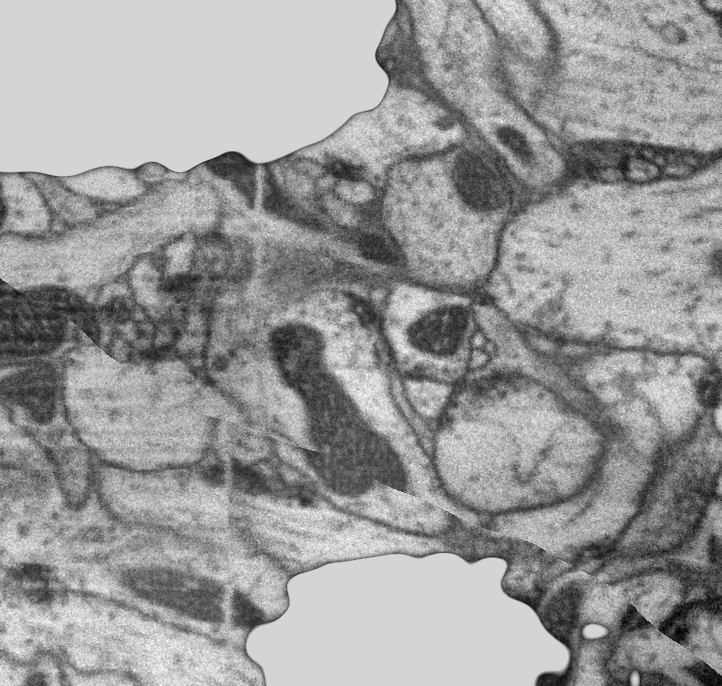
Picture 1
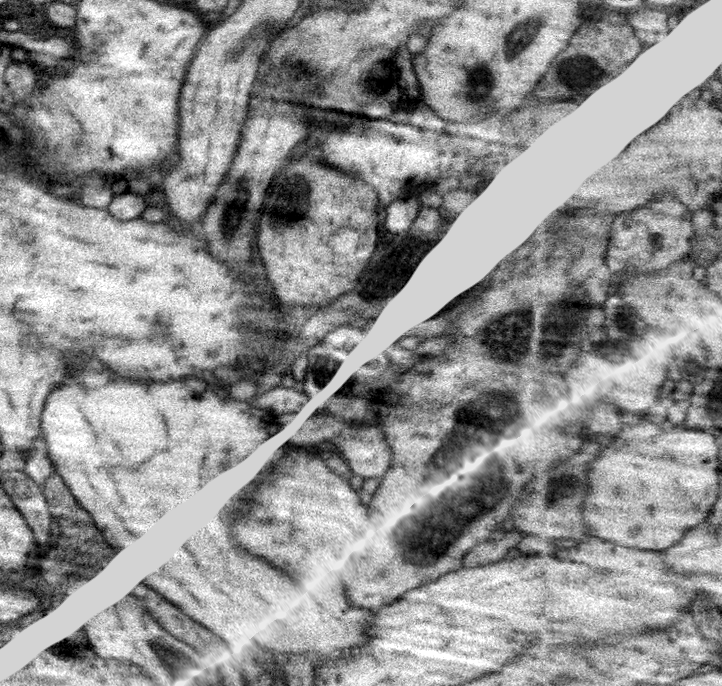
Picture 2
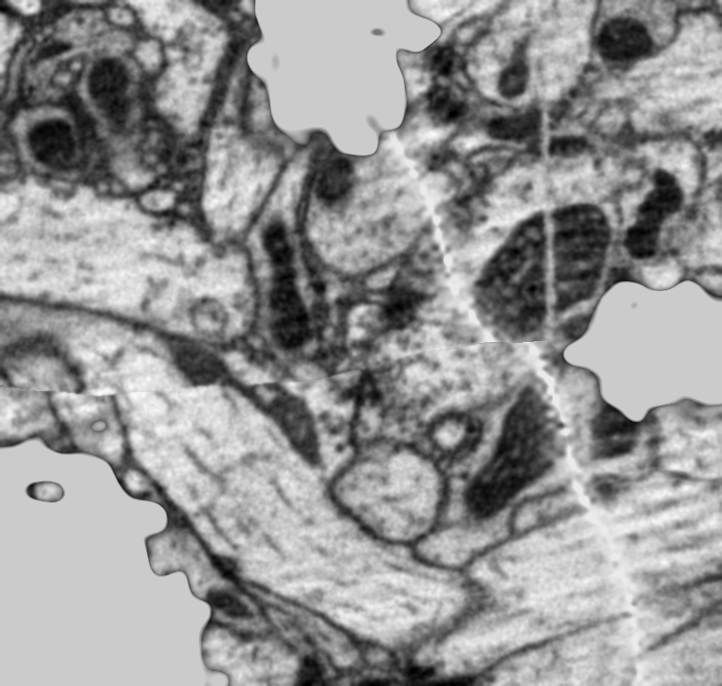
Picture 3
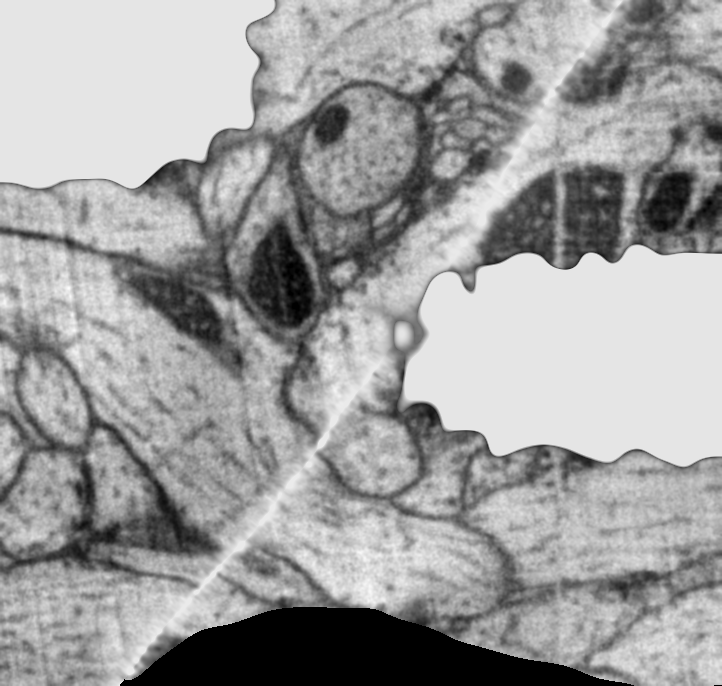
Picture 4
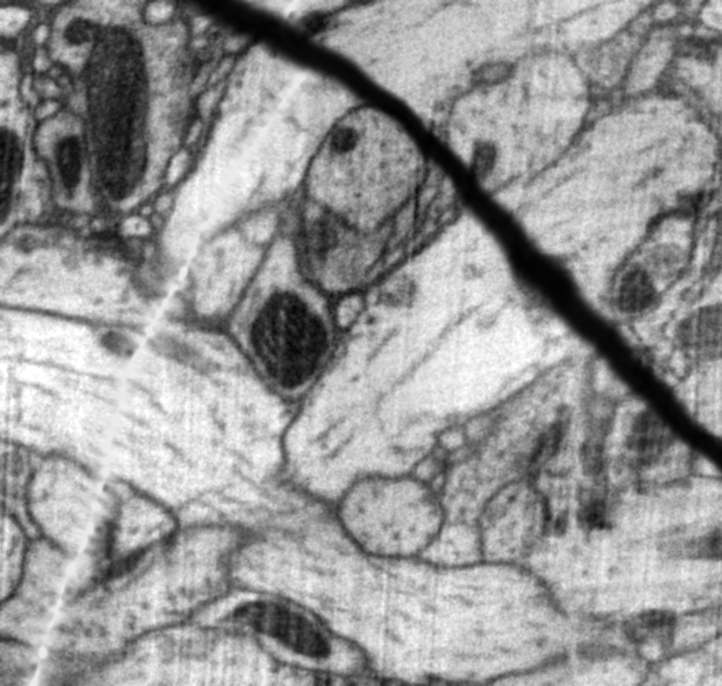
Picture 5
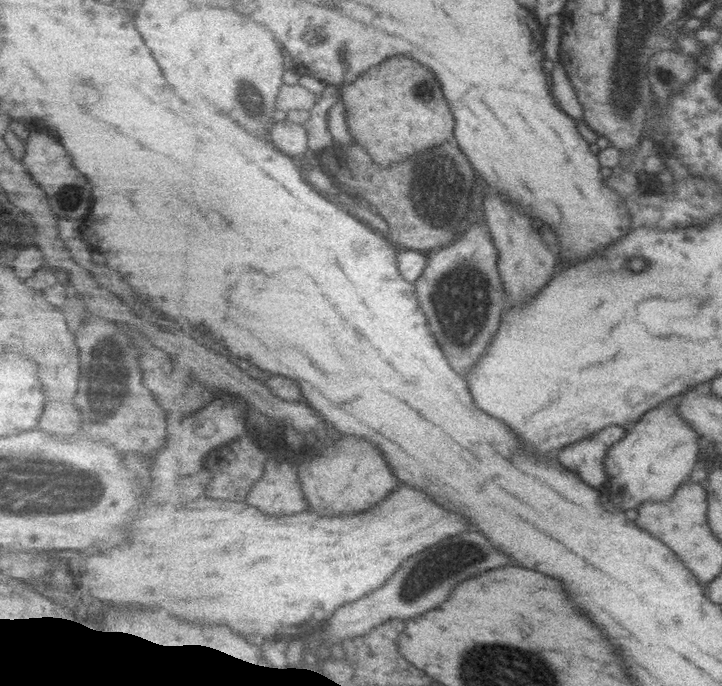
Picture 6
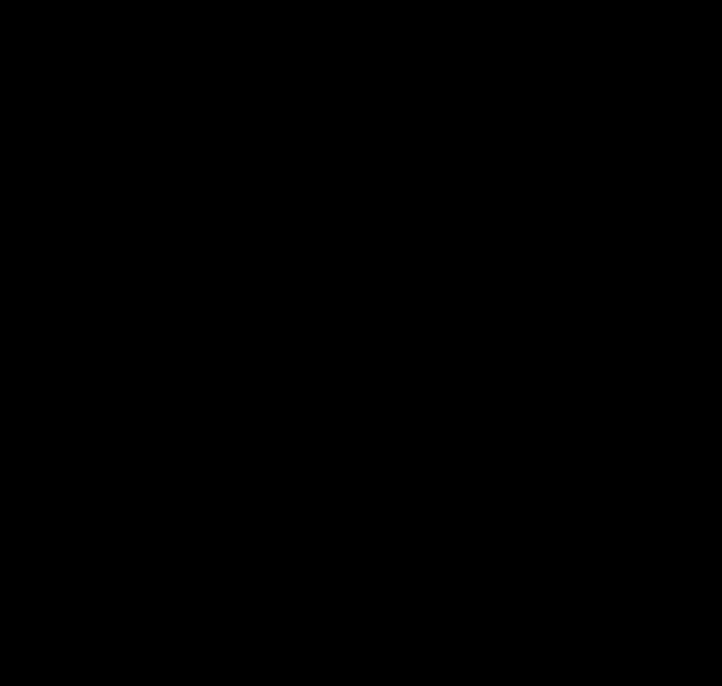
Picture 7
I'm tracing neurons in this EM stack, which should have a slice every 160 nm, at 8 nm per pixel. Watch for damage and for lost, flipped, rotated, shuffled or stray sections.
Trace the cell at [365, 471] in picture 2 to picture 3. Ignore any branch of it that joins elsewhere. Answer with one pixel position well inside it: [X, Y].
[450, 433]

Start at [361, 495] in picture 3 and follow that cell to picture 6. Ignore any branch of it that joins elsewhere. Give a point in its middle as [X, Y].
[342, 482]

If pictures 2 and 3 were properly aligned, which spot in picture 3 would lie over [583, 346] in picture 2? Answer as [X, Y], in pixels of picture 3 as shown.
[598, 276]

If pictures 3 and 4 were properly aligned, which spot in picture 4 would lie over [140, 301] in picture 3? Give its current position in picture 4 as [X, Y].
[136, 250]

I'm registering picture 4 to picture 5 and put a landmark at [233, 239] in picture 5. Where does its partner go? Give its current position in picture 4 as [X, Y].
[227, 193]

